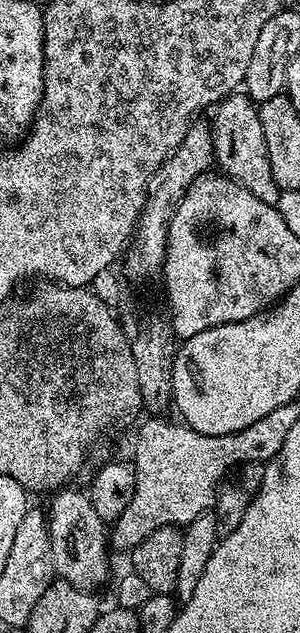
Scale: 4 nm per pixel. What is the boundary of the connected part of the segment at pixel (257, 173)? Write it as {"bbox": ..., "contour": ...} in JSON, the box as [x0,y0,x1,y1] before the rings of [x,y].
{"bbox":[210,94,280,205],"contour":[[[232,94],[226,100],[219,101],[214,112],[215,120],[212,119],[210,125],[218,171],[245,186],[245,190],[261,198],[261,202],[278,205],[280,191],[277,182],[273,182],[269,150],[265,150],[265,134],[261,131],[261,118],[255,101],[246,94]]]}

